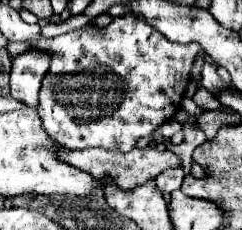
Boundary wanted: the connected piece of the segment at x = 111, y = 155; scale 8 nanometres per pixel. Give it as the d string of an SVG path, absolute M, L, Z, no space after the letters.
M57 148L57 156L83 170L83 172L89 172L93 178L97 180L103 180L103 178L111 178L111 182L115 186L121 186L123 190L131 190L143 182L147 182L149 178L157 178L165 168L173 168L173 166L179 166L179 158L177 154L173 154L171 150L157 150L157 148L133 148L129 154L121 154L117 150L101 150L101 148L87 148L87 150L69 150L69 148Z

